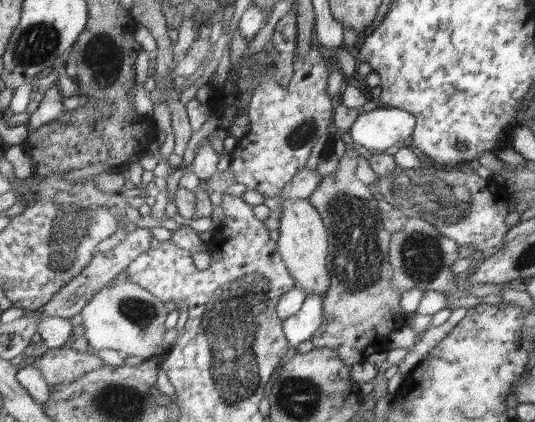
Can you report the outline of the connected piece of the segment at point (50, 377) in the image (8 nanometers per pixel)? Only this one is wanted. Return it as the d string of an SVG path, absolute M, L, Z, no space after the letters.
M48 348L31 363L40 369L48 385L72 383L84 374L104 366L104 360L90 352L79 352L71 348Z

